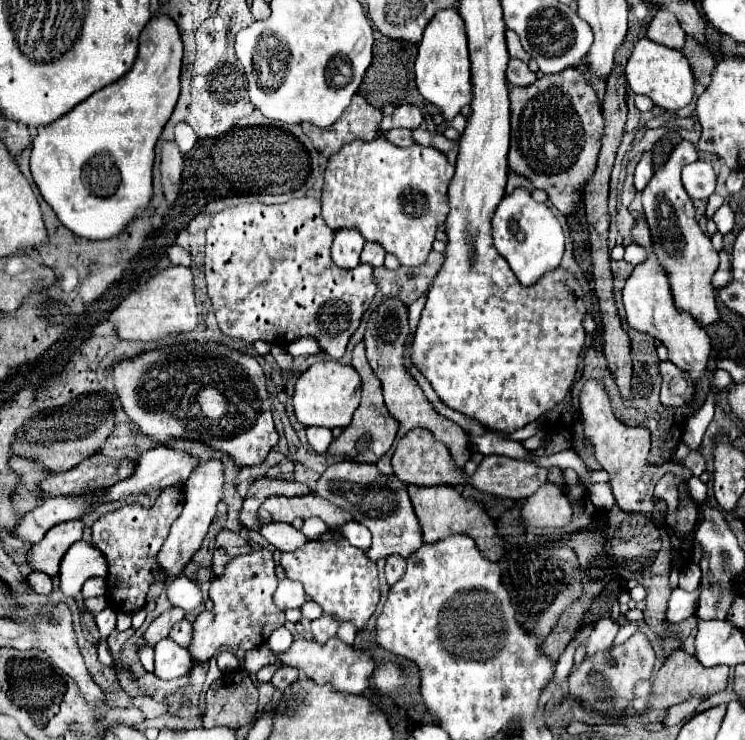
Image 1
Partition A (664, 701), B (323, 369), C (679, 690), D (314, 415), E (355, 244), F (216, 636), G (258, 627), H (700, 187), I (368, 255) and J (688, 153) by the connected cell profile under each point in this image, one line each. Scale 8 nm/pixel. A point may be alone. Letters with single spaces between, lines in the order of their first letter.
A C
B D
E
F G
H
I
J

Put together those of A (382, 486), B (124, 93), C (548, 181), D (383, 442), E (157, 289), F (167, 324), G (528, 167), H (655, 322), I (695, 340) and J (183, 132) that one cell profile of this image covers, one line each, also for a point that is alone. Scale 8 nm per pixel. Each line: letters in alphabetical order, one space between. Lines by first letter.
A
B
C G
D
E F
H I
J

